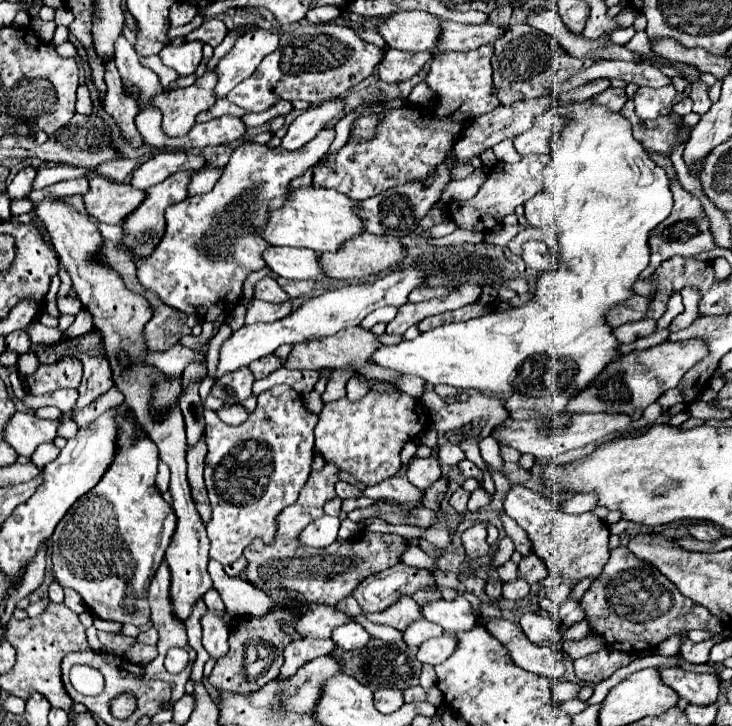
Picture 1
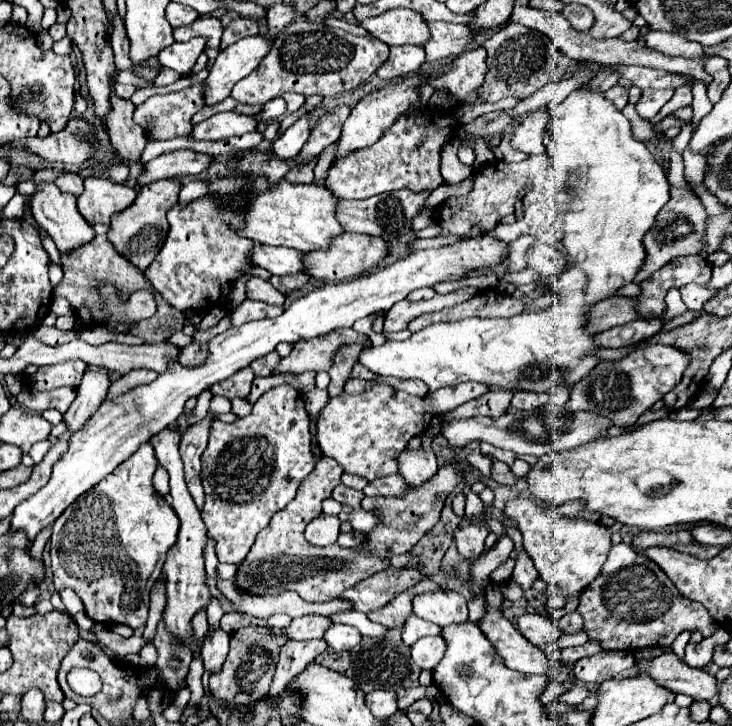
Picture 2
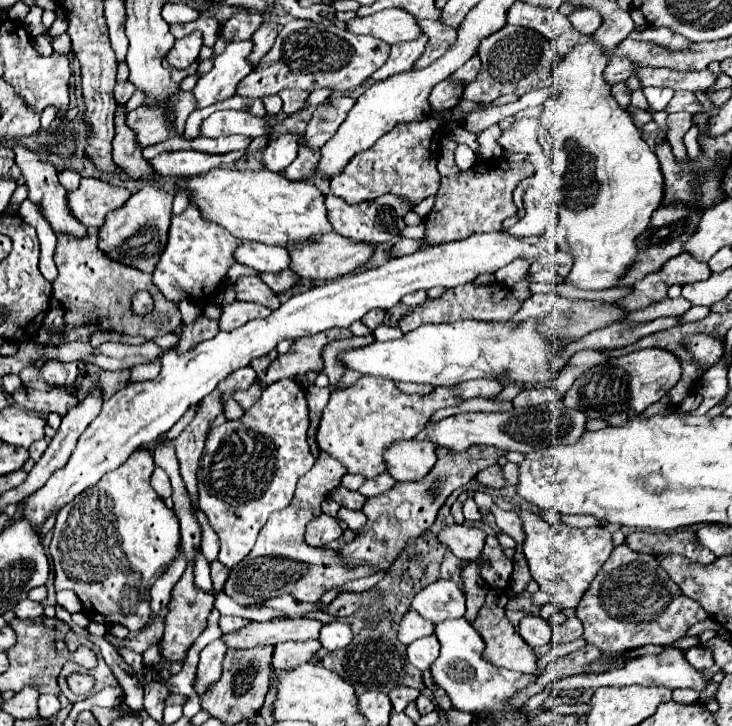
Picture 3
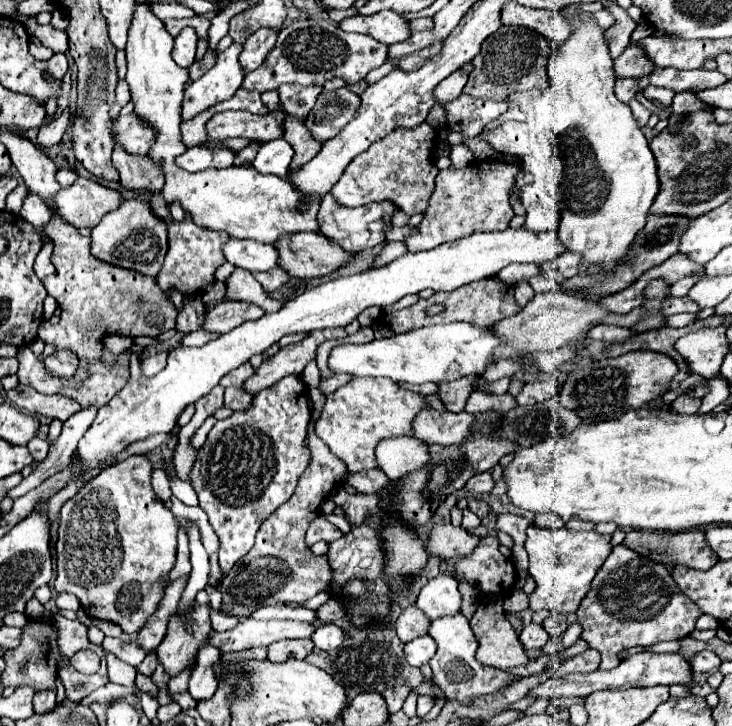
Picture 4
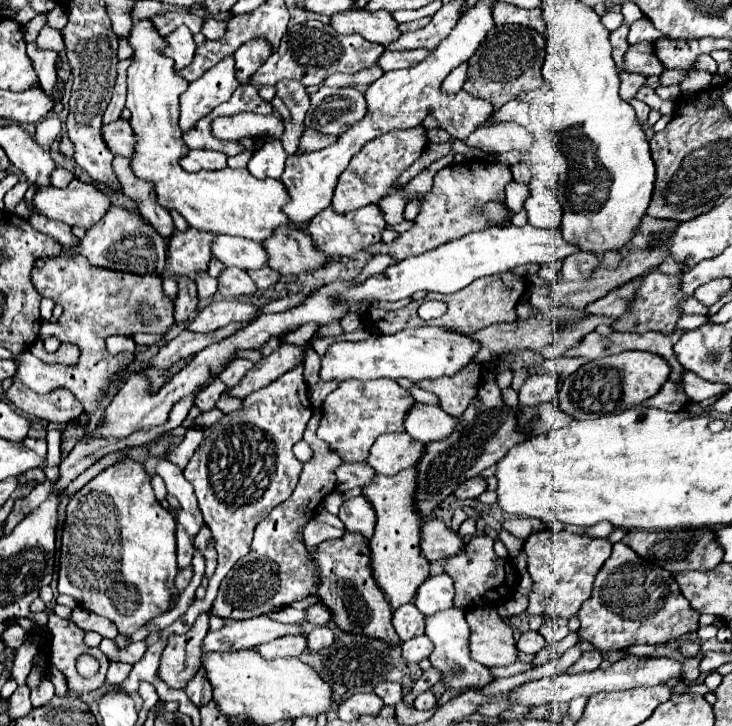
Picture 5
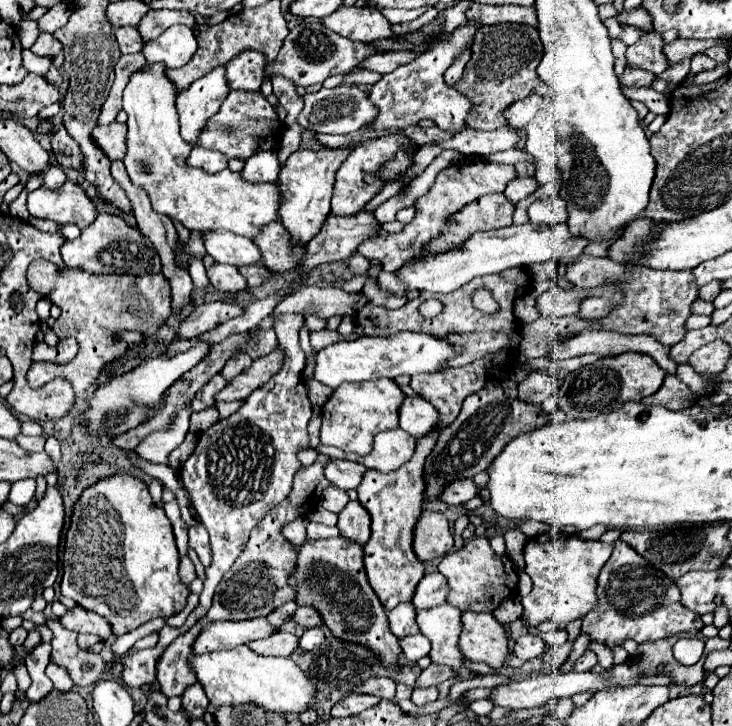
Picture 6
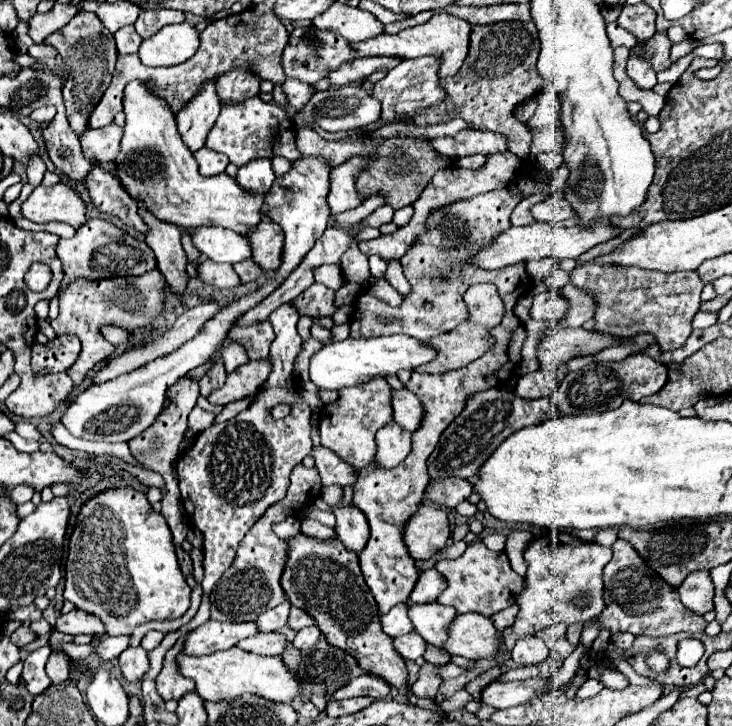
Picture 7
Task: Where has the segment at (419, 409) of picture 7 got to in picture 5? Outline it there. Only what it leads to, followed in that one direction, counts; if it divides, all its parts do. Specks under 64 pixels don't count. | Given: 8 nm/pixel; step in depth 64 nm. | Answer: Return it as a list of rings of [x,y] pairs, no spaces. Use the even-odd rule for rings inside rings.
[[[414,404],[404,420],[406,432],[420,440],[422,444],[428,442],[438,442],[438,440],[446,440],[452,430],[456,432],[460,424],[460,418],[448,416],[442,408],[438,406],[426,406],[426,404]]]

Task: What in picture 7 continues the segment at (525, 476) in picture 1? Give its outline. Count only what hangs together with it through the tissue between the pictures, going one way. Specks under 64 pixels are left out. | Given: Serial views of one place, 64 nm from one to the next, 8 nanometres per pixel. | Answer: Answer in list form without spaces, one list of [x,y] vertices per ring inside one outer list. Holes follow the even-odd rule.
[[[446,478],[446,480],[434,482],[426,492],[430,502],[438,506],[448,506],[448,508],[456,508],[460,502],[468,500],[470,494],[472,494],[472,484],[462,478]]]

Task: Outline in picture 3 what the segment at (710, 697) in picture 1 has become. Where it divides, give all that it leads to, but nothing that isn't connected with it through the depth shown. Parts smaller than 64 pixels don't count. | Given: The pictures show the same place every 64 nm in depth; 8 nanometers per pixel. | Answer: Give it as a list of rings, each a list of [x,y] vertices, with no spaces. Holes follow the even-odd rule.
[[[664,648],[662,654],[646,654],[640,658],[632,658],[626,662],[624,668],[620,670],[612,670],[612,672],[604,672],[598,676],[584,676],[584,674],[576,674],[576,676],[568,676],[568,678],[560,678],[554,684],[550,684],[548,688],[552,688],[554,692],[568,692],[568,690],[576,690],[582,692],[586,688],[600,688],[600,686],[630,686],[630,684],[646,684],[646,686],[664,686],[670,690],[676,688],[690,688],[696,692],[704,692],[708,686],[708,680],[696,670],[692,668],[684,654],[676,648]]]

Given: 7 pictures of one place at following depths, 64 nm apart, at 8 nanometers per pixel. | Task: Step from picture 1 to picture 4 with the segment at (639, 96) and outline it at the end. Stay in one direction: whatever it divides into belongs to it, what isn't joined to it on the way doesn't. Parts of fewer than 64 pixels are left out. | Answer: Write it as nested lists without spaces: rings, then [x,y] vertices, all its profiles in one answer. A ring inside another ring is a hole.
[[[644,88],[642,94],[648,98],[648,100],[654,100],[658,104],[670,104],[672,98],[674,98],[674,92],[672,90],[666,90],[666,88]]]

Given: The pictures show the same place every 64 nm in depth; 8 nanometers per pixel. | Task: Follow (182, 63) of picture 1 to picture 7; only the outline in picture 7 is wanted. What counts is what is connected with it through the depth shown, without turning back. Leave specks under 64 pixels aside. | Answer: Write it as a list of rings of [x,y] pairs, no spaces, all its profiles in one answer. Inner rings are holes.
[[[170,24],[152,38],[146,38],[138,56],[146,66],[176,66],[192,58],[198,44],[198,30],[192,24]]]

